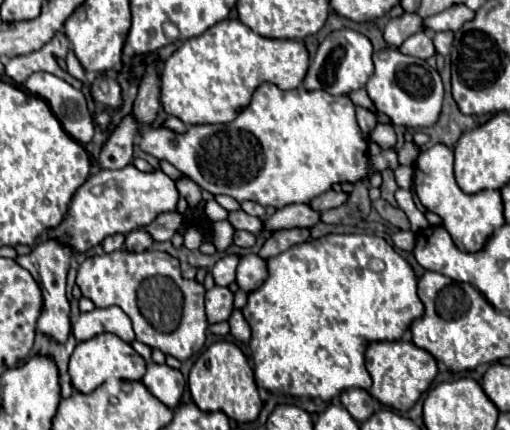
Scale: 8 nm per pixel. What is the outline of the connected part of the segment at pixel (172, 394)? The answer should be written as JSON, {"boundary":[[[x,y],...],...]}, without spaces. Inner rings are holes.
{"boundary":[[[152,361],[148,363],[148,371],[146,371],[142,383],[156,399],[160,399],[170,409],[178,407],[184,387],[186,387],[186,381],[180,371],[168,367],[168,365],[152,363]]]}

